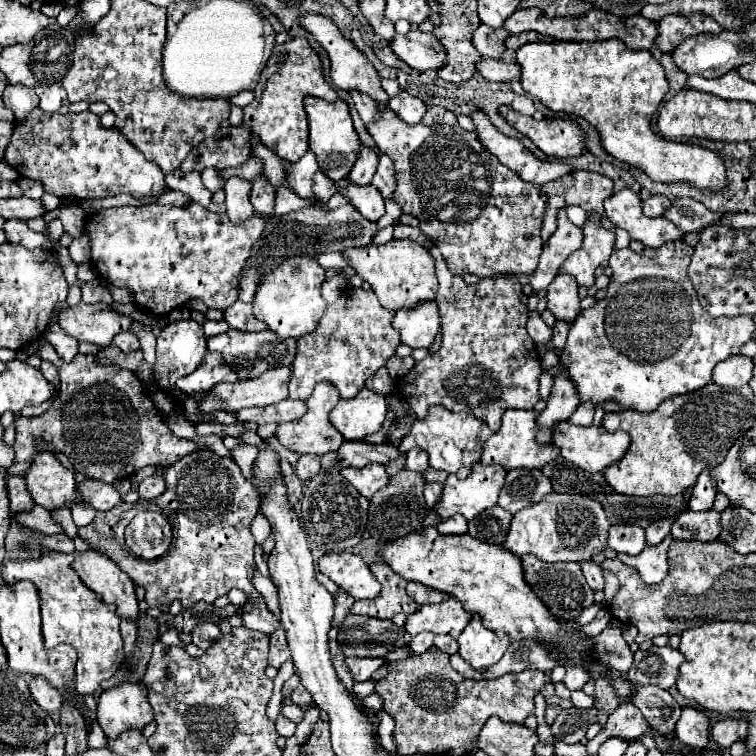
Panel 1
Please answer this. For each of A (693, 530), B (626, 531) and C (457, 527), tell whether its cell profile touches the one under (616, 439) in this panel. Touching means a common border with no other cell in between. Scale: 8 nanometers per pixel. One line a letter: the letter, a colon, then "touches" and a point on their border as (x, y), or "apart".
A: apart
B: apart
C: apart

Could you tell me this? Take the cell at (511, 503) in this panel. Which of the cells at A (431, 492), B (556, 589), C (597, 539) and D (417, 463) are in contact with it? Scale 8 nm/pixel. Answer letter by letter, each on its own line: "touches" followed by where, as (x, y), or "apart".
A: apart
B: apart
C: touches (533, 503)
D: apart

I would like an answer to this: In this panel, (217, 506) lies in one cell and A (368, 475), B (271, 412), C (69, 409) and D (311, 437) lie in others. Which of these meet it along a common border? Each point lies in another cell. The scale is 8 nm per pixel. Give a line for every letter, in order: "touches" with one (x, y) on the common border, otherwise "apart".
A: apart
B: apart
C: touches (179, 459)
D: apart

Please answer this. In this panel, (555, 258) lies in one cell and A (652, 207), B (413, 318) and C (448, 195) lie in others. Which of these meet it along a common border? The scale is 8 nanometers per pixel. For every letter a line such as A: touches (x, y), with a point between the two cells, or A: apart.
A: apart
B: apart
C: touches (538, 260)

